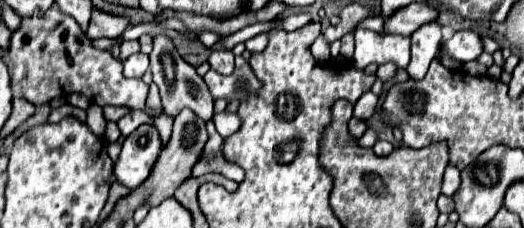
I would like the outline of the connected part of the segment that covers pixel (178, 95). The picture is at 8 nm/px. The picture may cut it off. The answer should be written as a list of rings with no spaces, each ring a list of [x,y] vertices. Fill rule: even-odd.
[[[160,34],[160,36],[154,38],[154,50],[150,52],[150,70],[152,70],[152,74],[154,74],[154,82],[156,82],[158,88],[160,88],[164,112],[168,112],[170,116],[176,116],[182,108],[190,108],[192,112],[196,112],[196,114],[198,114],[200,118],[204,118],[204,120],[210,120],[210,118],[212,118],[212,114],[214,114],[214,112],[212,112],[212,110],[214,110],[214,98],[212,98],[210,90],[208,90],[206,82],[198,76],[198,72],[196,72],[196,68],[194,68],[192,64],[188,64],[186,60],[182,60],[182,58],[178,56],[178,50],[176,50],[174,42],[172,42],[168,36],[164,36],[164,34]],[[164,52],[170,52],[172,58],[174,58],[174,72],[176,72],[174,82],[168,82],[166,76],[164,76],[162,62],[160,62],[160,56],[162,56]]]

